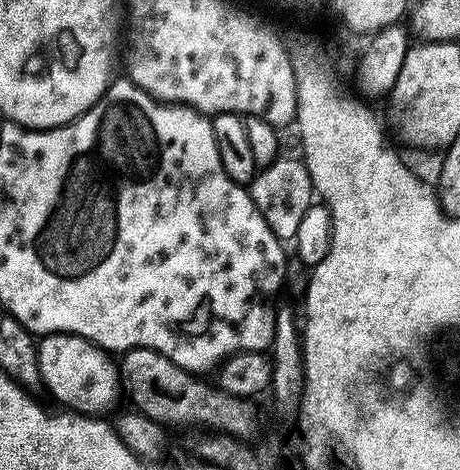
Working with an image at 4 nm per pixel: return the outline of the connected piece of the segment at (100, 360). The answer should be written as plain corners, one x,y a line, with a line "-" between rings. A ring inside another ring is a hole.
51,332
43,335
37,345
42,384
62,403
59,405
83,414
102,414
120,396
120,376
115,361
113,364
110,361
113,359
91,340
68,332

